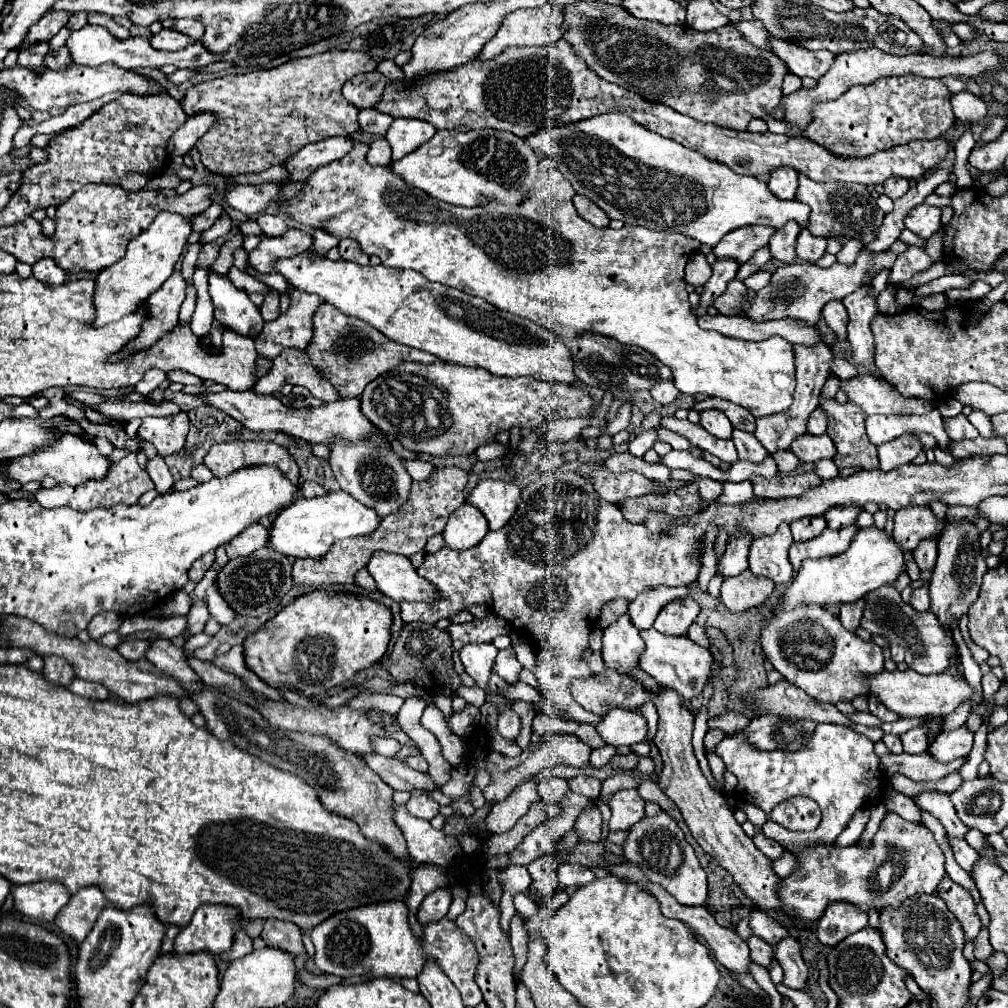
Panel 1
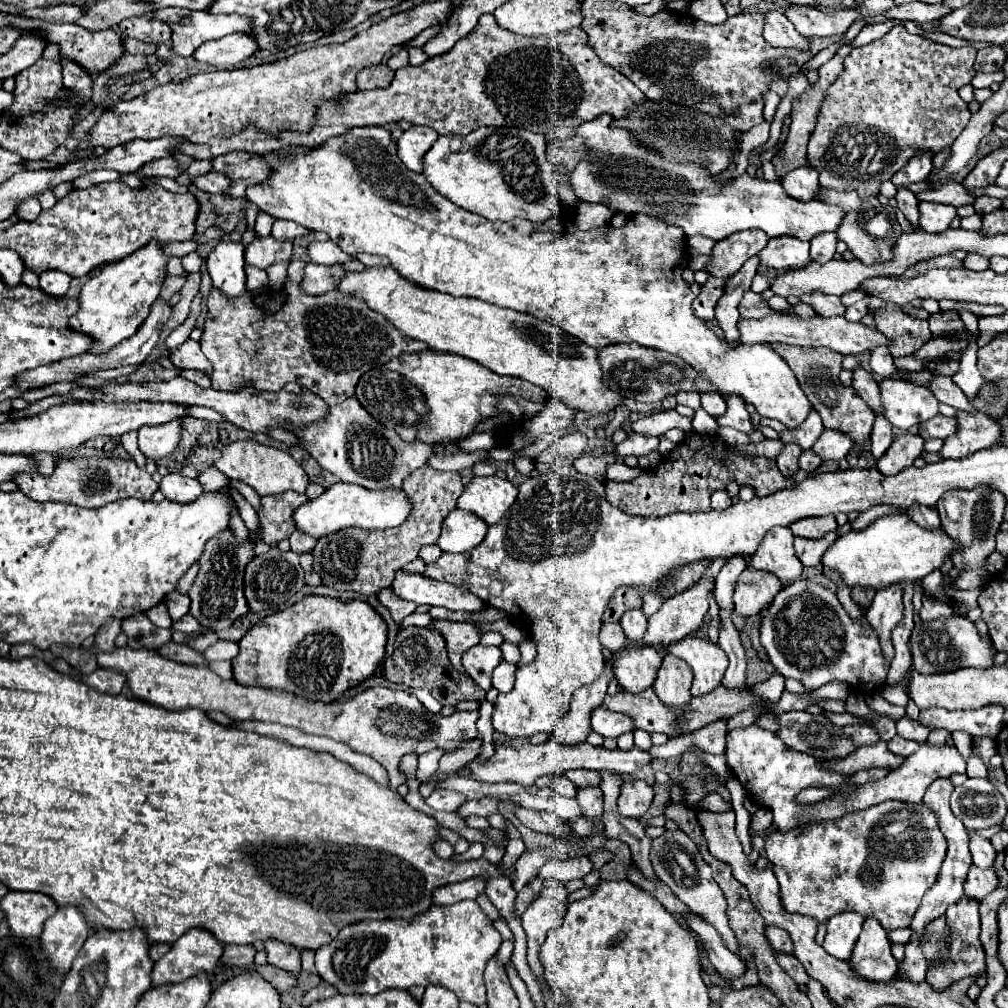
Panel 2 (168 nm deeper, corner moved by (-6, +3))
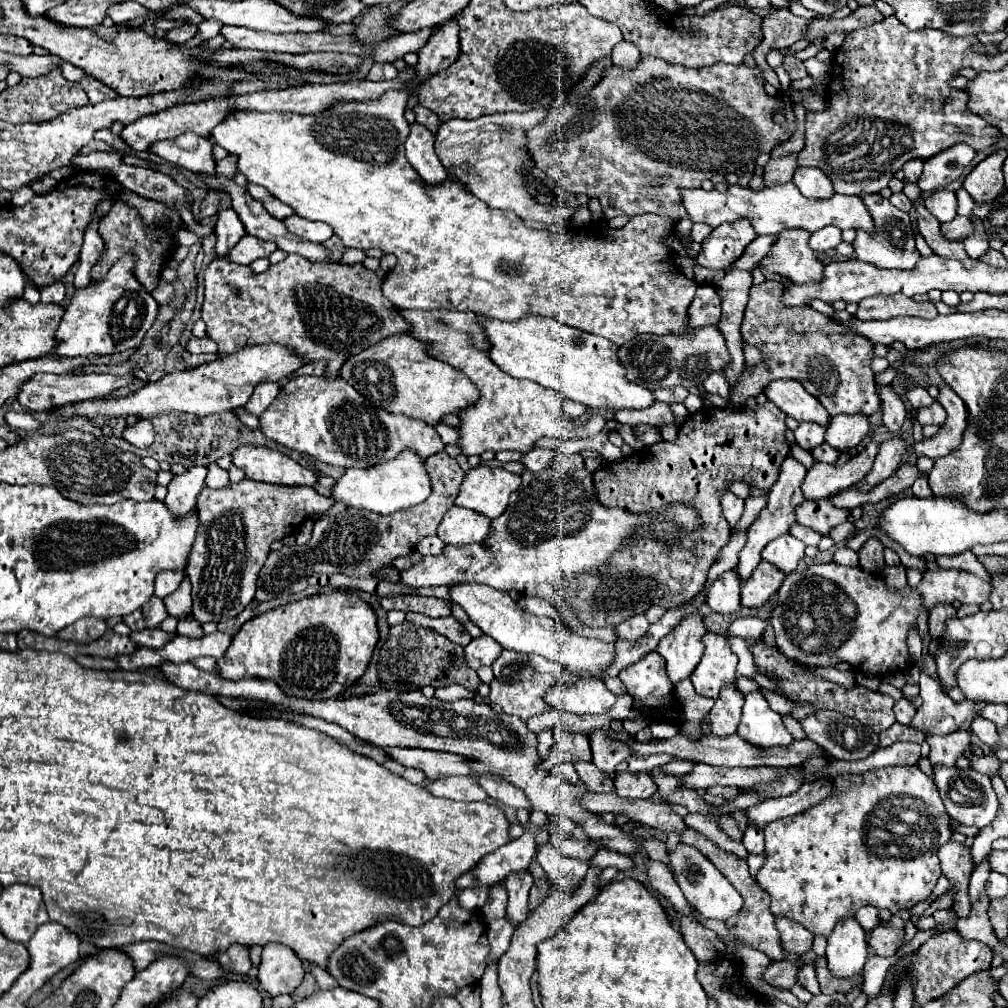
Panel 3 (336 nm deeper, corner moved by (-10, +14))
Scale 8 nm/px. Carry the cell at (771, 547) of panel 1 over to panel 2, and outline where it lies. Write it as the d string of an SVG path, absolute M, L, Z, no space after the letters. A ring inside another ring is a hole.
M774 527L766 533L764 541L752 555L752 567L776 575L782 585L796 581L802 575L804 565L794 553L790 527Z

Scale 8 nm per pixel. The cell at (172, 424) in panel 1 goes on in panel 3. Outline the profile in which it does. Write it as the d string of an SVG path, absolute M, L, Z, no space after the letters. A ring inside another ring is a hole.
M138 420L134 426L126 428L122 436L136 448L148 448L154 442L156 432L154 432L154 426L150 420Z

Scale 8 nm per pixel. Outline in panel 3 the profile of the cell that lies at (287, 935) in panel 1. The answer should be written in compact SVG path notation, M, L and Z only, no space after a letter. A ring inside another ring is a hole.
M270 942L264 946L258 980L272 996L292 994L306 974L304 962L284 944Z

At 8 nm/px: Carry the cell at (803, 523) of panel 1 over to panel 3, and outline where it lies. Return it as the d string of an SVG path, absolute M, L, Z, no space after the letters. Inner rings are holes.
M806 500L804 504L800 504L796 508L796 522L820 532L820 534L828 534L834 526L842 524L848 518L848 510L842 508L834 508L830 502L826 500Z

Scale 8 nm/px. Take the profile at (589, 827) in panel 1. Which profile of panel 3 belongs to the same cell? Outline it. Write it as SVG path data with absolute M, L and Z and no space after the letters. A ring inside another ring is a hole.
M574 762L574 768L580 776L580 784L588 792L612 792L614 790L612 780L604 772L600 772L592 762Z

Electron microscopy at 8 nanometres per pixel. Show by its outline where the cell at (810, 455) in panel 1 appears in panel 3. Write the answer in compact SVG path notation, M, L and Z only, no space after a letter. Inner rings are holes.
M858 414L858 416L834 416L828 422L826 428L826 442L834 446L836 450L850 450L856 448L862 438L868 434L870 424L868 418Z

